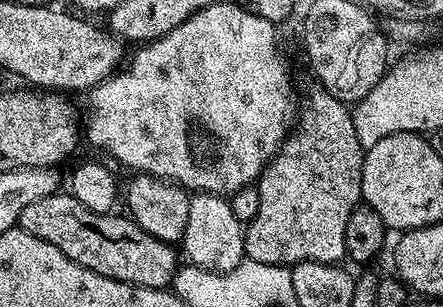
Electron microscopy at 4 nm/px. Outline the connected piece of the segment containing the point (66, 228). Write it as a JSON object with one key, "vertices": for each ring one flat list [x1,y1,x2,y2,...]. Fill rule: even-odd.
{"vertices":[[57,193,34,201,34,205,26,205,18,226,34,237,42,237,42,241,50,241,50,245,62,249,70,261,78,261,78,265,102,273,102,277,139,287,167,288,176,278,177,248,166,241,158,241,158,237,150,237,150,233,127,214,116,214,99,215,86,209,72,194]]}

